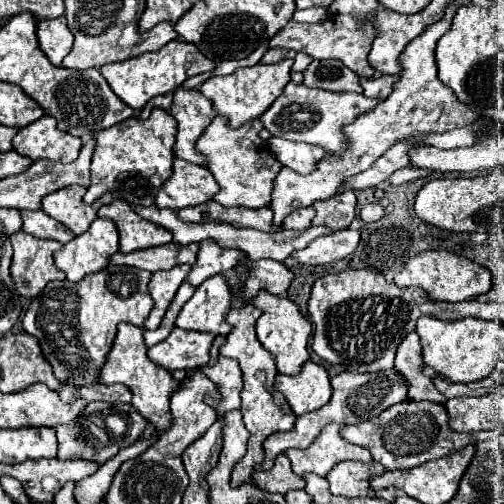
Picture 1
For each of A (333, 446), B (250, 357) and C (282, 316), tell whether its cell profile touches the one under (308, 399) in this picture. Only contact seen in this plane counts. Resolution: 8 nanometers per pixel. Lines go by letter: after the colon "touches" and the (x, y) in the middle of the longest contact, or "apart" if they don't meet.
A: apart
B: touches (283, 396)
C: touches (297, 373)

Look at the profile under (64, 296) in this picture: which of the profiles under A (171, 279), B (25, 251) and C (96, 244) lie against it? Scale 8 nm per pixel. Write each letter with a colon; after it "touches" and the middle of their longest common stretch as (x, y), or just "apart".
A: touches (152, 301)
B: touches (46, 284)
C: touches (87, 274)

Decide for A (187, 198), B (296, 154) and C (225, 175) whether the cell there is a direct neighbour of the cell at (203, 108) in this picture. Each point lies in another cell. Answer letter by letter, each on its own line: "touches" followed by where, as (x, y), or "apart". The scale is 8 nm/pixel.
A: touches (189, 161)
B: apart
C: touches (199, 137)

